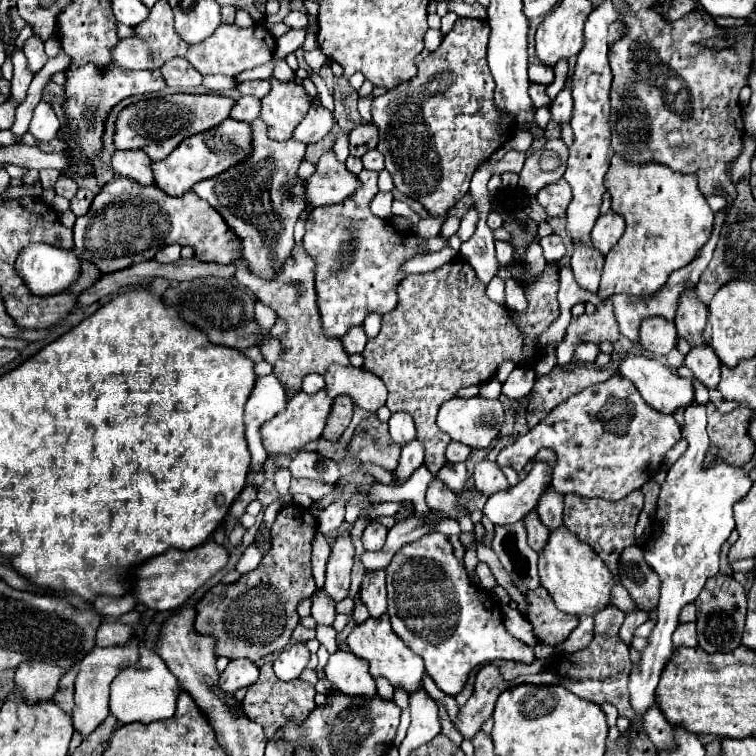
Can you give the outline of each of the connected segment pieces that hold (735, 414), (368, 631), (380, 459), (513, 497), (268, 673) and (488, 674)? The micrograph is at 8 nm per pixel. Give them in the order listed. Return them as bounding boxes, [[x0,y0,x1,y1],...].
[[703,401,755,467],[347,613,425,693],[349,413,401,471],[483,461,553,525],[243,663,315,739],[457,663,509,737]]

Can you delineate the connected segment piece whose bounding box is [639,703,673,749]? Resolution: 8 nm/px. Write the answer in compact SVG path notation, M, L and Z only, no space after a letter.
M653 703L641 717L641 729L643 733L647 733L647 737L653 741L653 745L657 749L667 749L667 745L671 743L671 733L673 733L673 727L667 723L667 719L661 715L661 709L657 703Z

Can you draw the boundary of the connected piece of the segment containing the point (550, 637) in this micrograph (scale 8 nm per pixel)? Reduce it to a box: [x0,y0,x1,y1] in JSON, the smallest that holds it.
[527,587,577,645]

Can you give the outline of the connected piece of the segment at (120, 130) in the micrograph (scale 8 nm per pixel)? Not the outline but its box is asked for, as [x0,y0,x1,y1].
[113,95,233,161]

